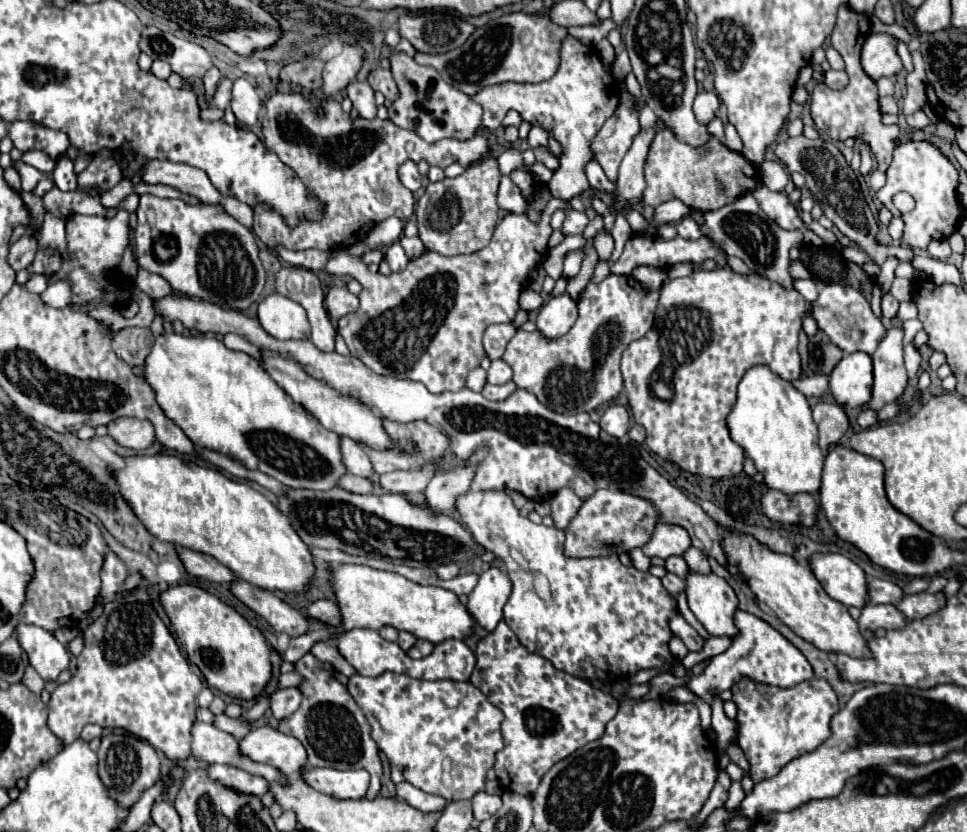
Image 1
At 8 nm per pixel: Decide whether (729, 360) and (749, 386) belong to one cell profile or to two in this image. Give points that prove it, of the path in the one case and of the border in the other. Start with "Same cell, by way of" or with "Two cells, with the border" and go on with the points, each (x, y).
Two cells, with the border (733, 409), (733, 406), (736, 405), (738, 385), (748, 369), (756, 367), (756, 365), (765, 365), (774, 373)

